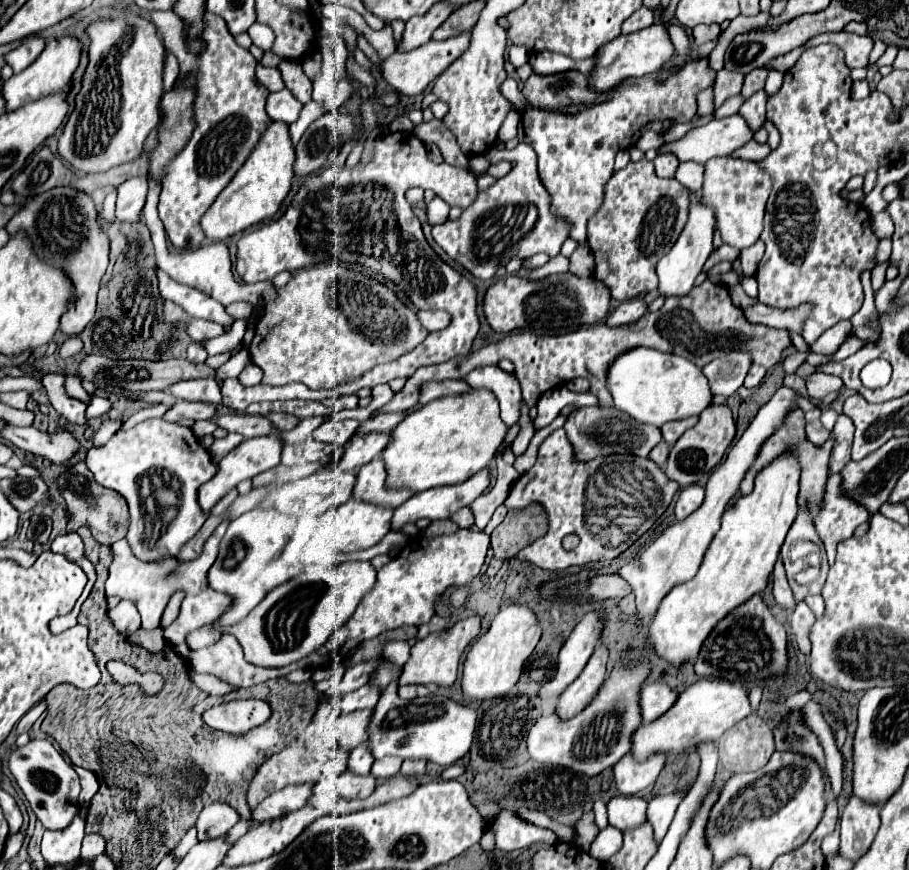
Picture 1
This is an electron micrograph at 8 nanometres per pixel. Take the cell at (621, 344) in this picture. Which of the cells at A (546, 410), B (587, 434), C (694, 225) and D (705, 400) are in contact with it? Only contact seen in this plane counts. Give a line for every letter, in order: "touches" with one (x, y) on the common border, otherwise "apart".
A: touches (548, 391)
B: touches (606, 406)
C: touches (680, 296)
D: touches (647, 347)

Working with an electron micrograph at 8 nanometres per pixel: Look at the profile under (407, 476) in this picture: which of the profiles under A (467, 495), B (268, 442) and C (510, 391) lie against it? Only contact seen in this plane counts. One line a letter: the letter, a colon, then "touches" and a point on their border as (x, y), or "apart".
A: touches (452, 484)
B: apart
C: touches (498, 402)

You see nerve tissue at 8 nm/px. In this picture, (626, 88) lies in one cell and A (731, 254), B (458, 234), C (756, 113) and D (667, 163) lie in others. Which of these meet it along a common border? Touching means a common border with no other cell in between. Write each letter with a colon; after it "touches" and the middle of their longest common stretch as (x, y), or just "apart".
A: apart
B: touches (545, 188)
C: apart
D: apart

